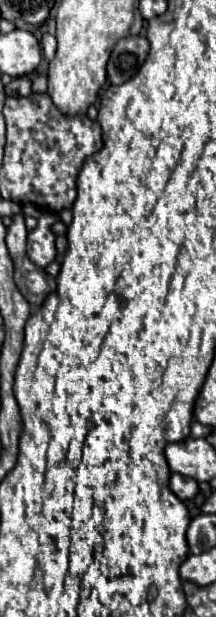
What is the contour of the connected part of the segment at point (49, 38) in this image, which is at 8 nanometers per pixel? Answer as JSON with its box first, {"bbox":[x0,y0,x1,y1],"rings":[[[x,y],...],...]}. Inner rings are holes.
{"bbox":[42,33,56,61],"rings":[[[44,33],[44,37],[42,37],[42,51],[44,51],[46,61],[54,59],[54,53],[56,53],[56,37],[54,35]]]}

